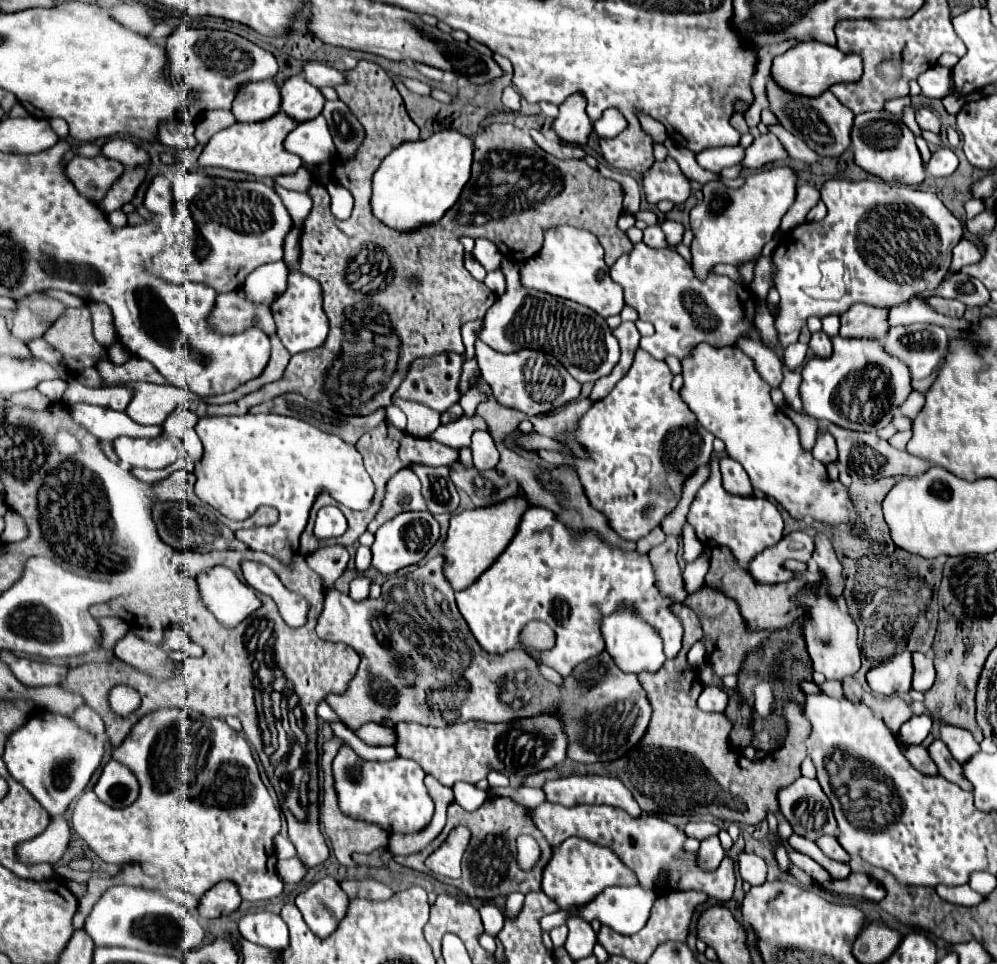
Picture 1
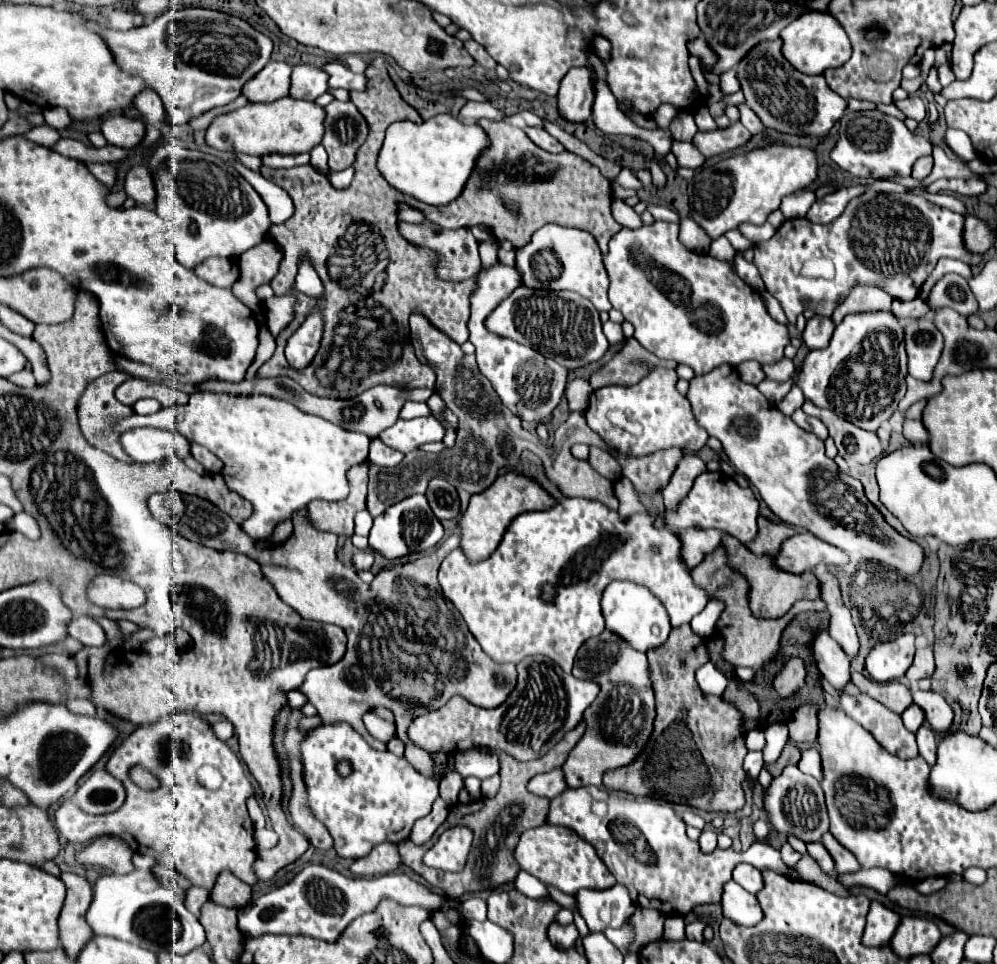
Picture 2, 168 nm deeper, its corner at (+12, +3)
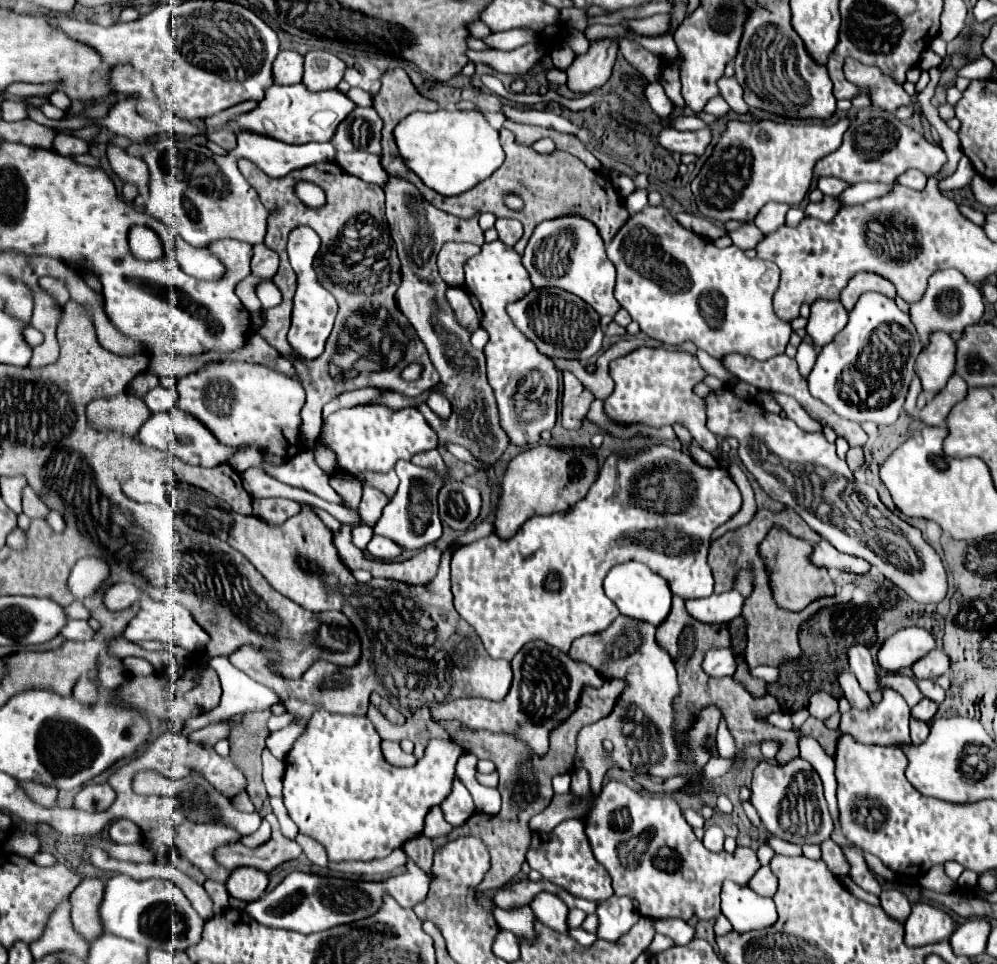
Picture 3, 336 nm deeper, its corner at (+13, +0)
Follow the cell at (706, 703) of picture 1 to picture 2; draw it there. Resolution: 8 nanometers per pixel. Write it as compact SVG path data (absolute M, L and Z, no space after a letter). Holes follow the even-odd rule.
M711 661L705 663L703 667L697 669L697 683L699 687L703 687L705 693L711 693L711 695L723 695L729 679L723 671L719 671Z

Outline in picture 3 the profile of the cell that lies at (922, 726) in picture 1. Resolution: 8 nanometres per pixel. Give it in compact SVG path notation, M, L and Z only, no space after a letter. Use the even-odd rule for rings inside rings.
M924 698L924 700L920 700L914 708L912 708L912 718L916 718L916 720L922 720L922 722L930 722L930 718L936 714L936 710L938 710L938 704L936 702L932 702L932 700L928 700L928 698Z

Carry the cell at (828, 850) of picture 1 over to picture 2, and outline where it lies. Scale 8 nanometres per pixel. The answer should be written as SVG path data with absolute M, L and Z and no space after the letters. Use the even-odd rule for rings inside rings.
M825 833L823 835L823 841L821 841L827 851L831 853L833 861L835 861L835 871L837 873L855 873L857 869L861 869L859 861L855 859L855 855L851 851L847 851L835 837L831 837L831 833Z

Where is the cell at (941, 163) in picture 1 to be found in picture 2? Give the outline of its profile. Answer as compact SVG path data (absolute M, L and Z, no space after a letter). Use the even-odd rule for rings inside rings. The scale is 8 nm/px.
M921 157L915 165L913 165L913 173L911 177L917 179L917 181L923 181L933 169L933 157Z

